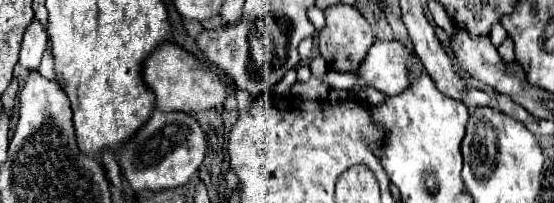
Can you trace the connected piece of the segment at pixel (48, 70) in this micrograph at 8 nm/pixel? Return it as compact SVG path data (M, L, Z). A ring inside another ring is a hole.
M44 52L44 58L42 58L42 64L40 64L38 72L40 72L44 78L50 78L50 80L58 82L58 84L60 84L60 88L64 90L64 86L66 86L66 84L64 84L62 80L58 80L58 78L56 78L56 74L54 74L54 64L52 64L52 54L50 54L50 52Z

